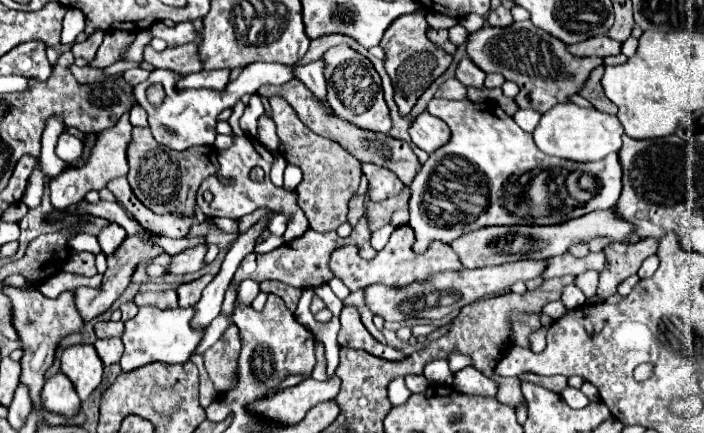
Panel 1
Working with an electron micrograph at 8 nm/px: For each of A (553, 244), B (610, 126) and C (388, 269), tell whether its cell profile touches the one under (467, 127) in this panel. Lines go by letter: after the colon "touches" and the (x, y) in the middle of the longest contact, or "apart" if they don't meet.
A: touches (530, 224)
B: touches (567, 159)
C: touches (428, 245)

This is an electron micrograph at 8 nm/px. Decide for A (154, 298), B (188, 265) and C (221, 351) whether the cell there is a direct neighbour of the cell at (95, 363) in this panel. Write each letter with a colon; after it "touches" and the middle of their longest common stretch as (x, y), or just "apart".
A: apart
B: apart
C: apart

